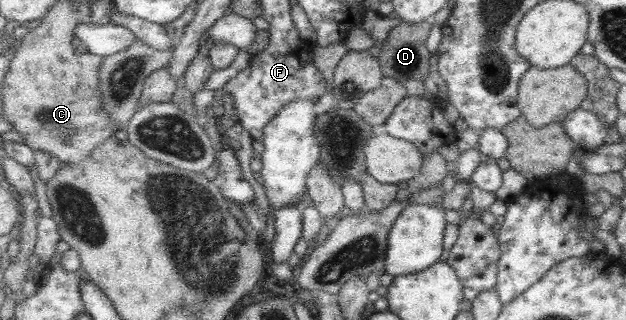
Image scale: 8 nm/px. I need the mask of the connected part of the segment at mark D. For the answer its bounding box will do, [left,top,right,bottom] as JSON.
[378,20,432,84]

